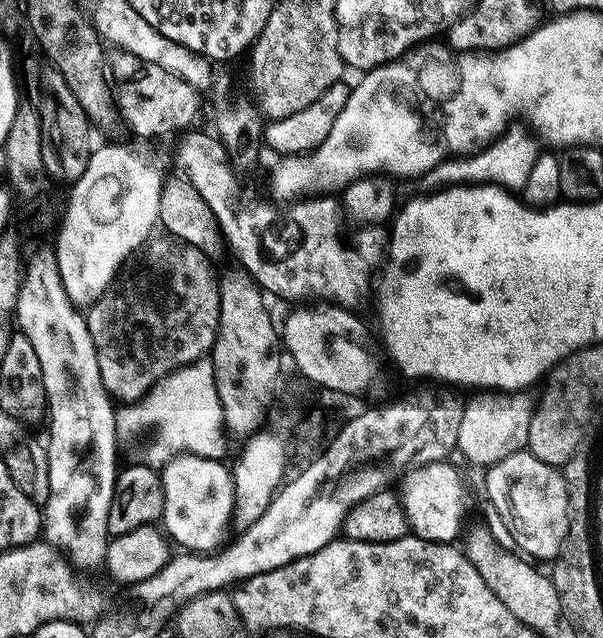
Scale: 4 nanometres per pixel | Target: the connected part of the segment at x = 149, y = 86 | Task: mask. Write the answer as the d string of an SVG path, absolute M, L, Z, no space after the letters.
M113 51L107 57L110 79L114 85L114 104L118 109L118 116L128 123L128 128L136 136L168 136L171 132L183 133L191 129L200 112L201 93L197 92L194 86L182 82L174 74L162 70L162 66L154 66L142 58L138 58L129 52Z

